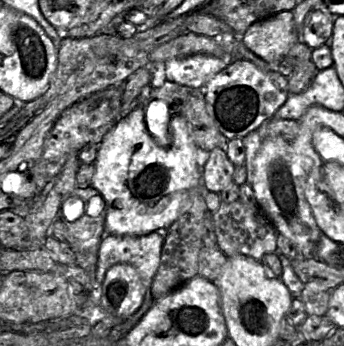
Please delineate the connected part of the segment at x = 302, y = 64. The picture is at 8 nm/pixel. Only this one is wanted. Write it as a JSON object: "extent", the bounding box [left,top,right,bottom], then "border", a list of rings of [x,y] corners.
{"extent":[282,41,319,95],"border":[[[298,41],[282,60],[292,60],[294,70],[288,78],[288,92],[290,95],[304,92],[312,83],[319,71],[312,60],[312,48],[304,42]]]}

